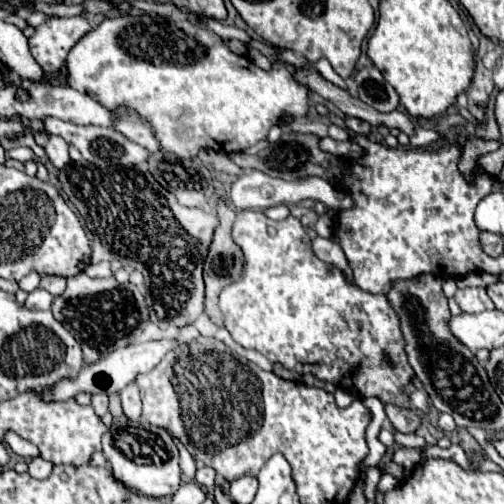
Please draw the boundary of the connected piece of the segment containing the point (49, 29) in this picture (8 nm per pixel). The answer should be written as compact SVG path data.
M83 15L74 18L48 17L36 28L36 34L28 40L34 60L46 68L46 74L56 74L64 66L72 46L92 30Z

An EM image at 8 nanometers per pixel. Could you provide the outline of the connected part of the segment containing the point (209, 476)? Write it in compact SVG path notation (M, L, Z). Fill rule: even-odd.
M204 466L204 468L200 468L200 470L196 472L196 482L198 482L208 494L212 494L212 490L214 490L214 478L216 478L216 472L214 472L210 466Z

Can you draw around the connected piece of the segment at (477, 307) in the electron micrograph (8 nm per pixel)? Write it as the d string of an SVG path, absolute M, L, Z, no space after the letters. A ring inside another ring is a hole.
M462 288L462 290L456 292L454 300L462 308L462 312L468 312L468 314L494 310L494 304L490 302L490 298L488 298L484 288Z

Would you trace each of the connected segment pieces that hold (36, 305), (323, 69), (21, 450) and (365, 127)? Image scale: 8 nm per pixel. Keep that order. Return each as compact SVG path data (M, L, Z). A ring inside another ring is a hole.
M42 288L34 290L28 294L28 300L26 300L26 308L34 308L34 310L50 310L52 306L52 300L54 296Z
M318 60L318 62L314 62L312 66L322 74L322 78L326 78L328 82L332 82L332 84L336 84L336 86L348 90L345 80L342 80L342 78L332 70L332 66L330 66L326 60Z
M10 432L10 434L6 434L6 444L18 454L18 456L22 456L22 458L26 458L26 460L30 460L30 458L36 458L36 456L40 456L40 452L38 452L38 448L34 446L34 444L30 444L30 442L26 442L26 440L22 440L20 436L16 436L14 432Z
M350 116L344 118L344 124L346 124L346 128L348 128L350 132L354 132L354 134L370 134L370 128L372 128L368 122L364 122L364 120L360 120L360 118L350 118Z

